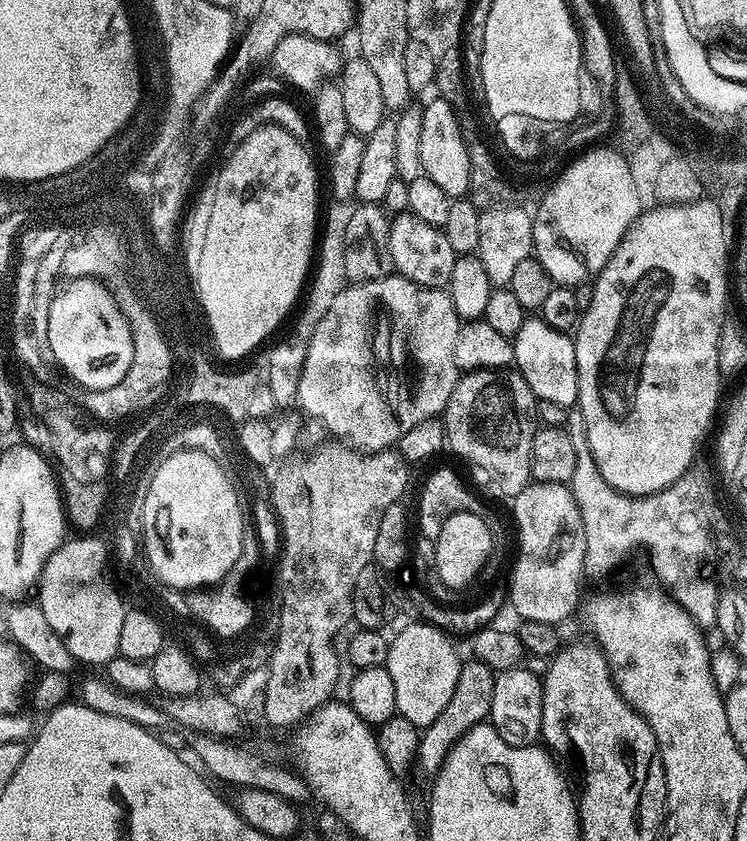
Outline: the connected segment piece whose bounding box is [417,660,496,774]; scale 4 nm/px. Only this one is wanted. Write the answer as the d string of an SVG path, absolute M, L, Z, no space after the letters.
M477 660L465 661L458 676L458 683L454 686L453 697L446 704L446 709L438 714L438 718L423 731L420 739L417 763L429 774L439 771L444 764L449 750L476 724L483 723L489 717L491 699L494 696L495 671L488 665Z

